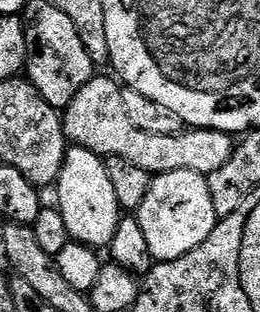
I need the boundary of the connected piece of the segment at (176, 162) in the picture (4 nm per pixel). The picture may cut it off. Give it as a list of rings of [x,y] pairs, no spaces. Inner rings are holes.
[[[93,77],[79,92],[79,96],[75,96],[75,100],[71,100],[71,104],[65,107],[63,111],[65,137],[72,145],[87,148],[104,159],[126,158],[131,164],[139,164],[139,168],[154,176],[176,170],[190,170],[207,176],[223,168],[223,164],[231,160],[234,139],[218,130],[193,128],[188,132],[171,136],[155,136],[151,132],[139,132],[139,128],[135,128],[135,124],[127,120],[127,111],[123,108],[121,95],[122,87],[118,79],[108,77]]]

